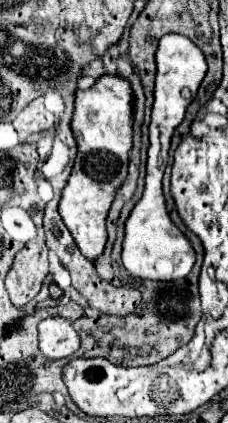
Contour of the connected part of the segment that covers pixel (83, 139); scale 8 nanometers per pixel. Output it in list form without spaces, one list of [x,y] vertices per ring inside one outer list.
[[[104,74],[94,86],[74,94],[74,114],[70,122],[78,154],[72,174],[62,190],[60,216],[76,246],[88,260],[96,260],[106,244],[106,216],[116,190],[128,174],[128,152],[132,148],[132,88],[130,82]]]

